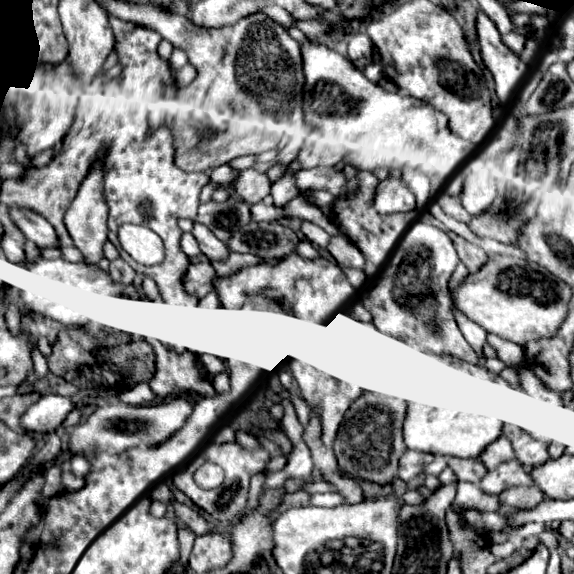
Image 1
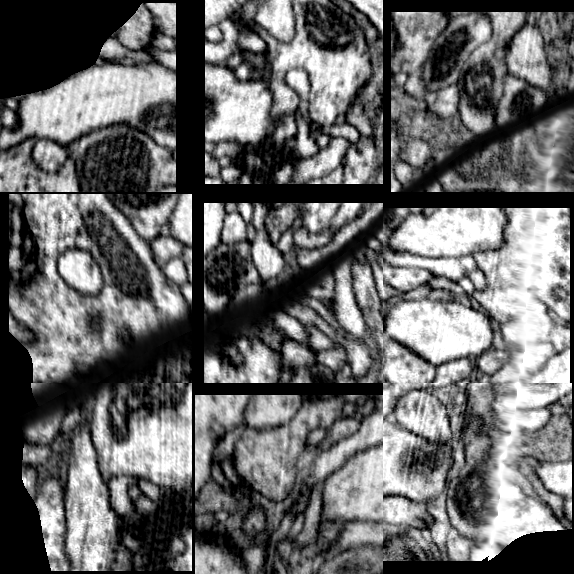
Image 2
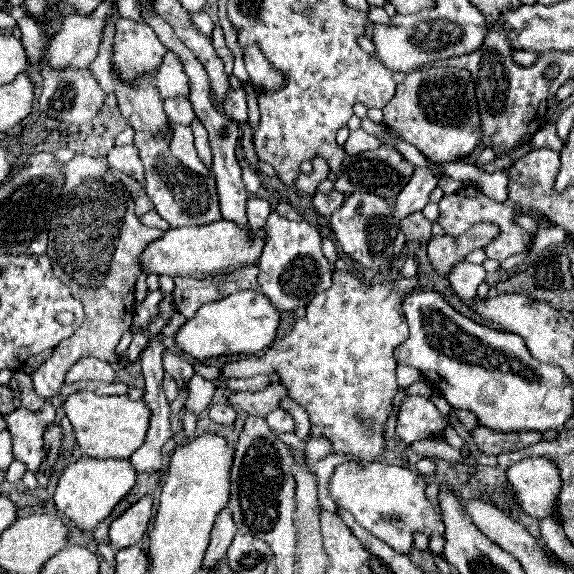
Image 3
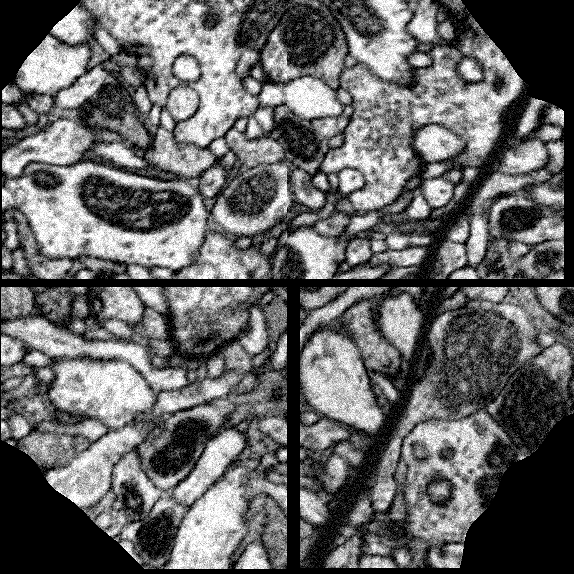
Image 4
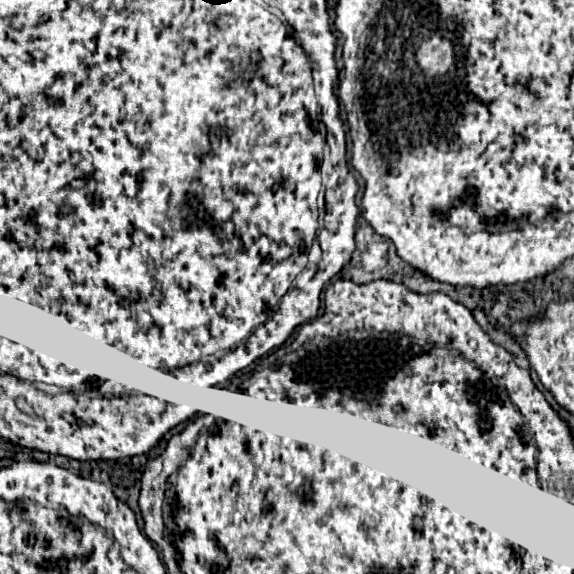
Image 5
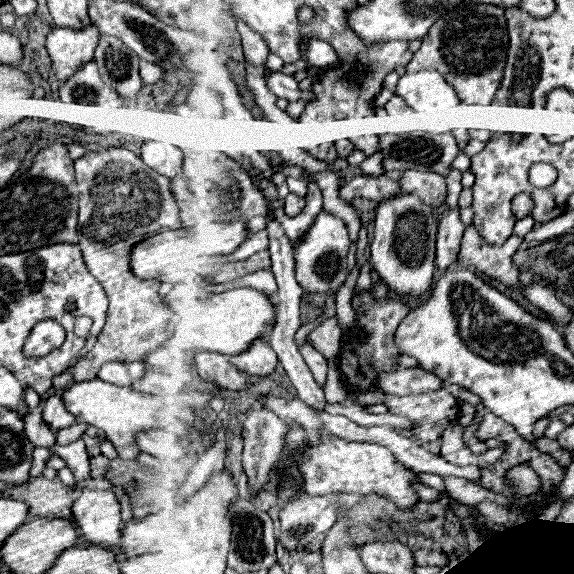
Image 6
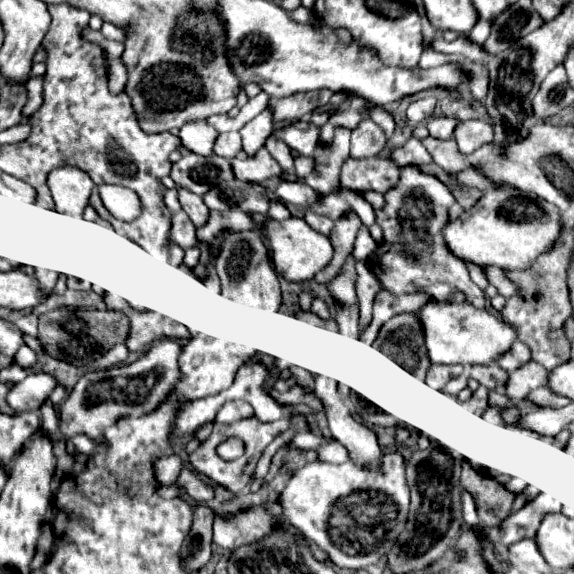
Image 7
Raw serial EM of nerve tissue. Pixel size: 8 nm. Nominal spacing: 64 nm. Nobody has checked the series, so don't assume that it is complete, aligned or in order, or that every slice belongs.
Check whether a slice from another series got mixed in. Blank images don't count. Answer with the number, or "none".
5

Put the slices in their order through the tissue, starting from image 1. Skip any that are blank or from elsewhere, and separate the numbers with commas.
1, 7, 2, 6, 4, 3

